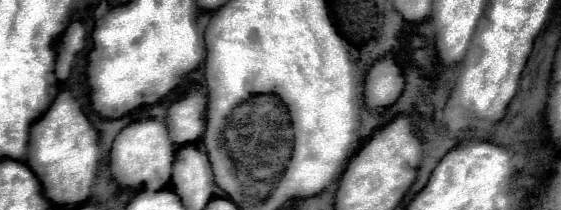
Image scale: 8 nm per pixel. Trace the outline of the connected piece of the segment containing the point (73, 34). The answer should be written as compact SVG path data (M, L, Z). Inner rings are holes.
M78 18L72 20L72 24L66 28L64 38L60 42L58 60L56 60L56 76L60 82L66 82L70 76L70 68L74 64L74 56L86 46L86 32Z

